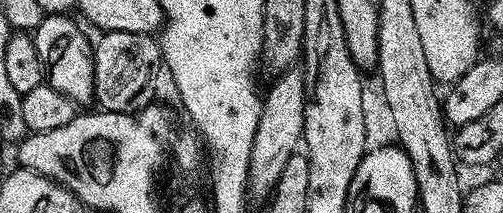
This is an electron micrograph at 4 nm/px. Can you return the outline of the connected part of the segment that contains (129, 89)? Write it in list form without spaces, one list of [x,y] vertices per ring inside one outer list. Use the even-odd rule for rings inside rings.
[[[106,31],[103,38],[94,43],[95,54],[95,96],[99,110],[118,114],[133,114],[145,106],[152,105],[155,82],[151,70],[160,69],[161,51],[159,43],[150,34],[137,32]]]

